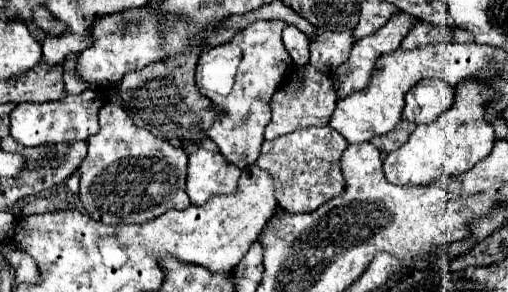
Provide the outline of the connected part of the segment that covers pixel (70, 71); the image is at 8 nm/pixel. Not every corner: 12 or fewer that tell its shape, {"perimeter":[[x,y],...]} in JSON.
{"perimeter":[[78,54],[64,60],[64,90],[80,94],[88,84],[76,72]]}

